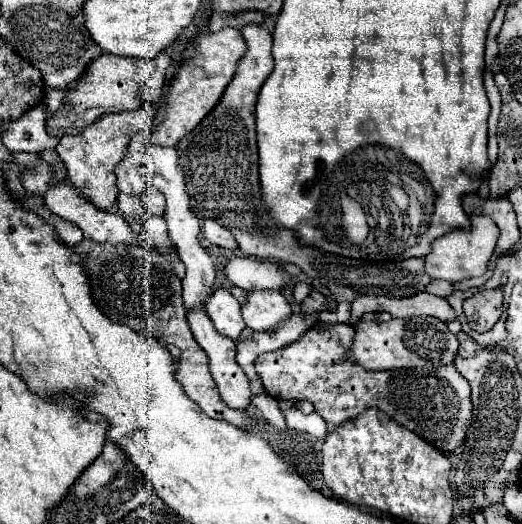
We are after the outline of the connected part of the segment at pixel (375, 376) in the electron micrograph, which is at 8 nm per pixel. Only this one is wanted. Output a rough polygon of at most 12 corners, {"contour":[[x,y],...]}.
{"contour":[[315,323],[255,359],[275,399],[335,431],[377,407],[441,453],[471,425],[455,365],[365,371],[355,329]]}

